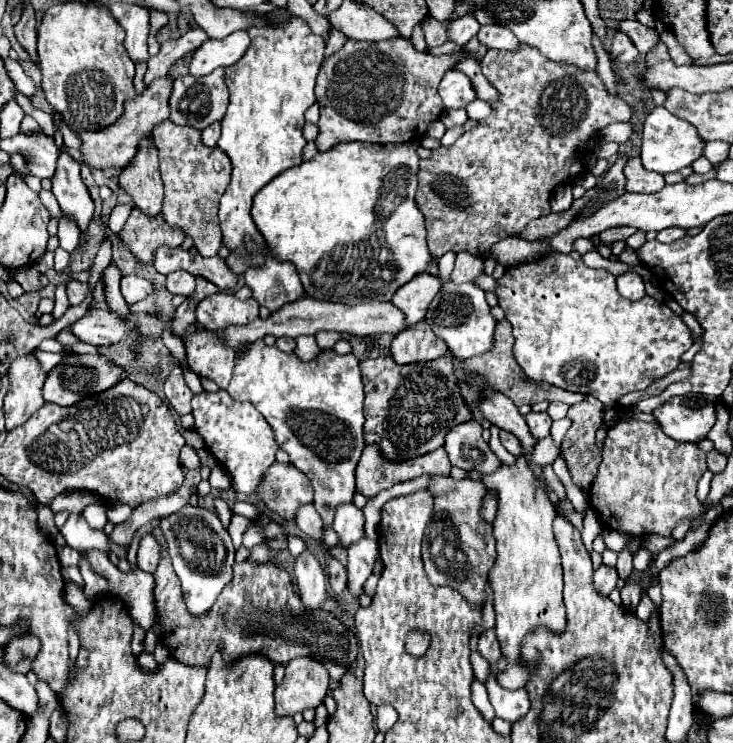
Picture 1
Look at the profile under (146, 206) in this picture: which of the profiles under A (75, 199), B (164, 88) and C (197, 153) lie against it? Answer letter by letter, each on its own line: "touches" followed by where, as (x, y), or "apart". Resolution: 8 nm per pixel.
A: apart
B: touches (137, 151)
C: touches (160, 174)

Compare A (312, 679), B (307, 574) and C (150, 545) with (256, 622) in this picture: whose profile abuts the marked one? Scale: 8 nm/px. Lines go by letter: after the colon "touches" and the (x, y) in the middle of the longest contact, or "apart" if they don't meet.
A: touches (315, 659)
B: touches (301, 600)
C: touches (159, 560)

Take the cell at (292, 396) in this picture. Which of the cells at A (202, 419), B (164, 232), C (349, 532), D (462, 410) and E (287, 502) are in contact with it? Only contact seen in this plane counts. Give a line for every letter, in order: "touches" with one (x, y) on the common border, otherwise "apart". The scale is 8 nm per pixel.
A: touches (257, 411)
B: apart
C: touches (335, 510)
D: touches (363, 402)
E: touches (307, 477)

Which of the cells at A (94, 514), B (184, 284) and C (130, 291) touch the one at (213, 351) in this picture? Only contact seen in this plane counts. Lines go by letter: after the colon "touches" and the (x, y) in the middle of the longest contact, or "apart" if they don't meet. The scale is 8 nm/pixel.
A: apart
B: apart
C: apart

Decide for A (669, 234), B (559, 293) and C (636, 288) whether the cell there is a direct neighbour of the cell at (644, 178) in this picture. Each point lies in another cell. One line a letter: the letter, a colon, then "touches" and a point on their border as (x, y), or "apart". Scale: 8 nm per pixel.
A: apart
B: apart
C: apart

